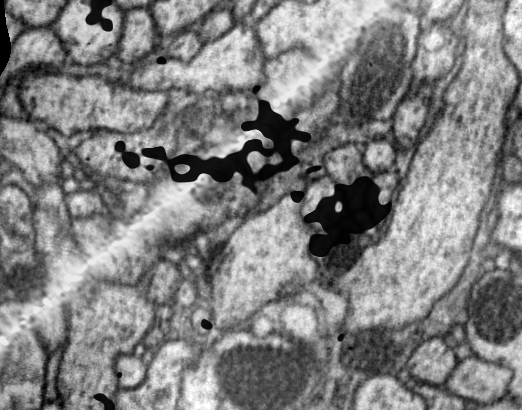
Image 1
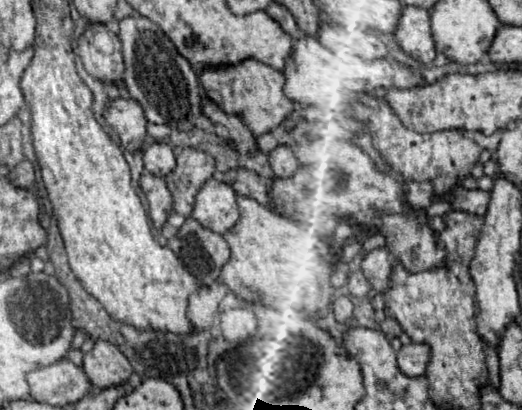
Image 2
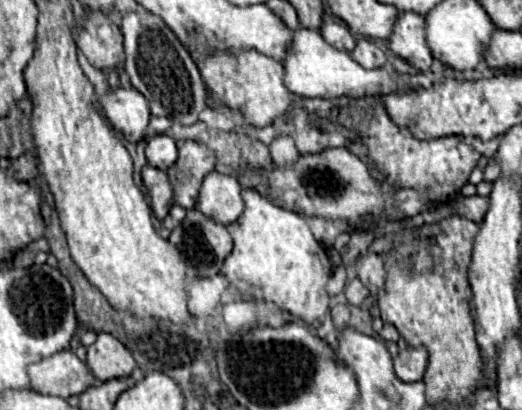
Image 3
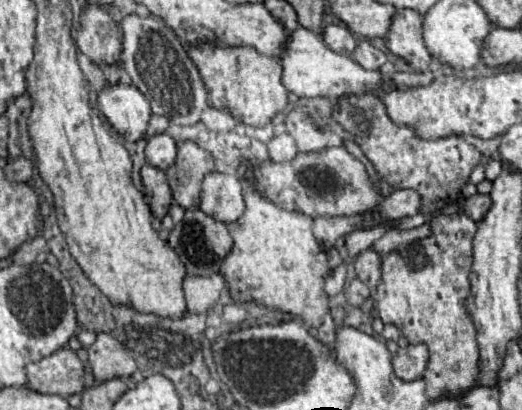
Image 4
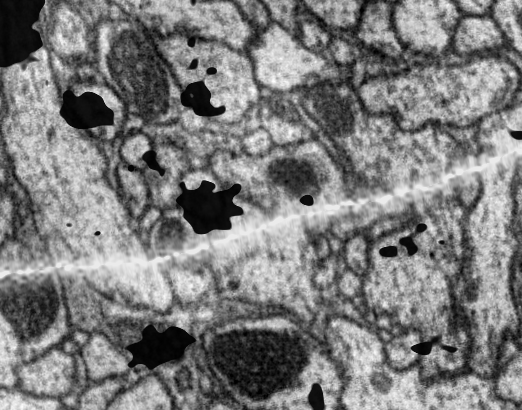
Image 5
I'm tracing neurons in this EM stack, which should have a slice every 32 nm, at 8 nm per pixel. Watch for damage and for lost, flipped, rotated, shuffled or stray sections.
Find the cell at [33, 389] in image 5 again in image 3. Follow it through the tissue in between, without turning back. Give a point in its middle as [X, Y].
[64, 375]

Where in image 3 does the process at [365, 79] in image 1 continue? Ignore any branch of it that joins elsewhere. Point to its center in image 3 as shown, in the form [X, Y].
[160, 66]

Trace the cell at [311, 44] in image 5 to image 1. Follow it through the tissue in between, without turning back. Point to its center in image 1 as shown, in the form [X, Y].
[215, 24]

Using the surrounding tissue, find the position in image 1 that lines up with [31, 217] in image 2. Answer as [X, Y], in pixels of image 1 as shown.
[507, 213]

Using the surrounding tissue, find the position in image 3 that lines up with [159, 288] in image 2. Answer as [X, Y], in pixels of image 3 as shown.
[162, 281]

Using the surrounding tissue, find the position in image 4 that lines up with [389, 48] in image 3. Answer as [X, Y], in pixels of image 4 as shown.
[389, 48]

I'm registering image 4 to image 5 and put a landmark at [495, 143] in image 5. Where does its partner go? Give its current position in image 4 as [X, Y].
[518, 151]

